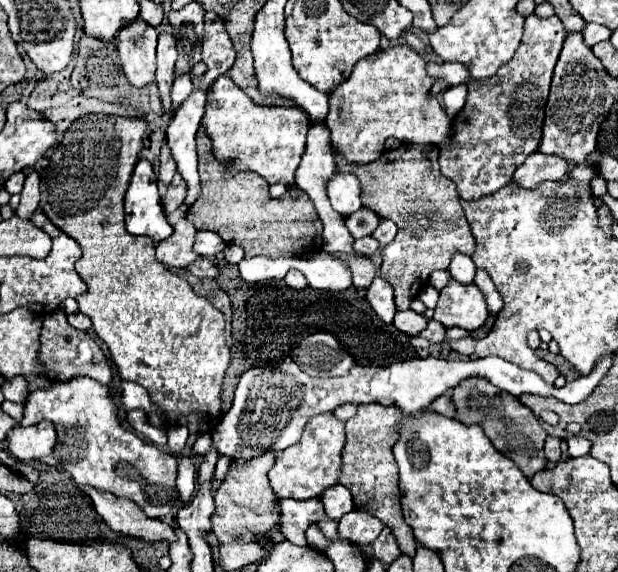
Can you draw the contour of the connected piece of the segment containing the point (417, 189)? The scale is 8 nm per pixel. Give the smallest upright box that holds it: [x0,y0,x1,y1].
[332,144,476,310]

